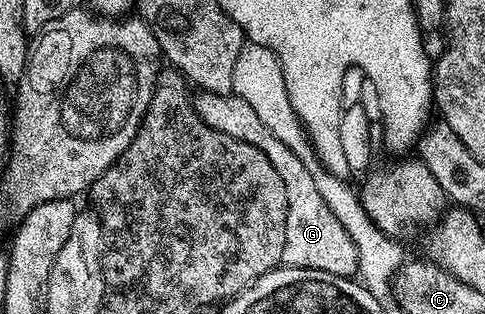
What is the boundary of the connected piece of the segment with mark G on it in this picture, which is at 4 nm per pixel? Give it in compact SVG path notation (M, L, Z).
M208 91L196 94L193 102L195 112L213 129L225 133L234 139L245 141L245 145L253 145L253 149L261 149L265 157L269 157L269 165L277 169L277 177L285 181L285 197L287 198L287 216L285 217L285 249L282 266L297 269L321 269L321 273L354 276L359 270L357 261L357 245L353 245L353 237L345 233L345 225L333 217L329 205L321 197L321 192L314 183L314 170L303 160L298 151L289 149L273 132L257 117L253 107L241 101L234 93L230 95L214 95Z

